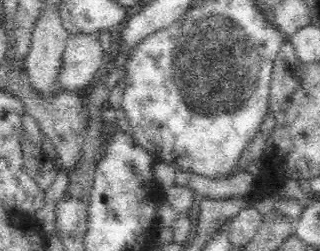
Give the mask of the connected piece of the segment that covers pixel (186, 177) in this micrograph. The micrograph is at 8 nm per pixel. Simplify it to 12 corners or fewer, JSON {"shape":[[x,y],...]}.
{"shape":[[174,166],[176,186],[208,200],[246,196],[256,176],[238,172],[214,182],[210,176]]}

